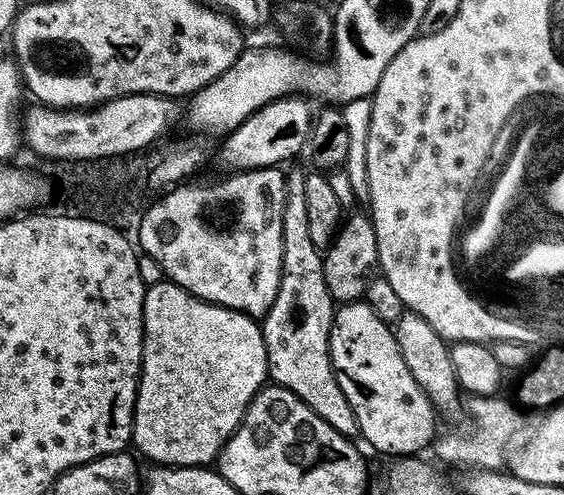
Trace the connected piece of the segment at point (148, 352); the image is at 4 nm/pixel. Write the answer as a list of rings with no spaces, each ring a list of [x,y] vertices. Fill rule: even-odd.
[[[171,281],[145,290],[144,356],[132,418],[132,443],[141,456],[166,467],[211,464],[267,379],[268,354],[257,320],[202,301]]]

